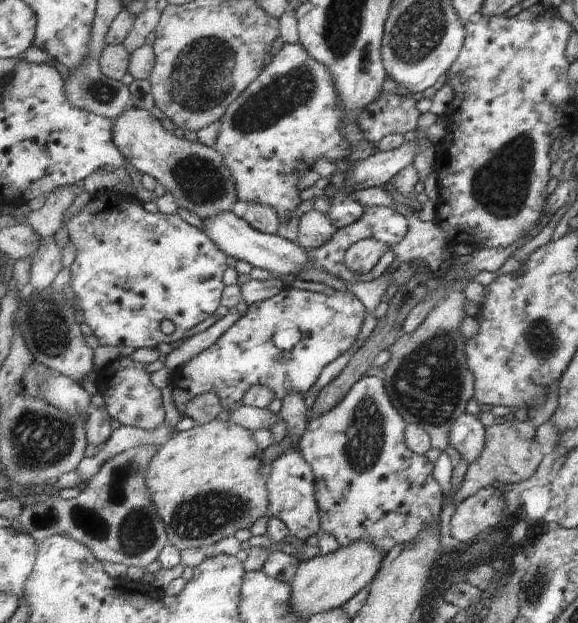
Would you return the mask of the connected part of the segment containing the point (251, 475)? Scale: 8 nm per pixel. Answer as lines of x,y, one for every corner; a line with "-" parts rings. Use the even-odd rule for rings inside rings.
216,419
174,434
166,445
159,448
147,473
147,488
154,498
171,545
176,546
178,551
194,548
208,550
224,538
234,537
238,530
252,528
260,516
271,516
267,483
273,466
260,460
261,453
252,438
252,431
230,420
220,422

